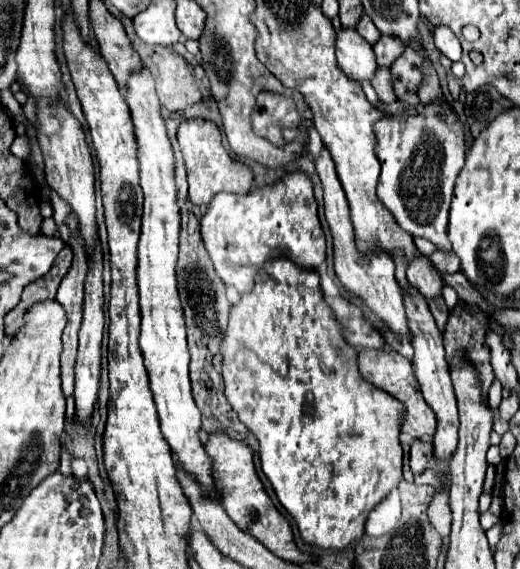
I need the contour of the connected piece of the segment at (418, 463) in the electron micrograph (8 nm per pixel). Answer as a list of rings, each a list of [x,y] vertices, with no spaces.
[[[415,439],[411,443],[411,471],[413,475],[421,475],[427,469],[427,463],[433,459],[433,443]]]

